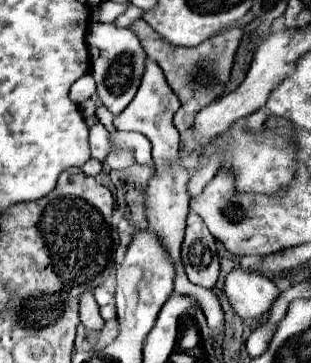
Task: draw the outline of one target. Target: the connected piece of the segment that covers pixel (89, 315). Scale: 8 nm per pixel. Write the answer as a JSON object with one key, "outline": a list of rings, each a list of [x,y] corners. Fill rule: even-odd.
{"outline":[[[84,291],[80,295],[80,321],[90,331],[100,331],[104,327],[104,319],[100,317],[100,307],[92,291]]]}

